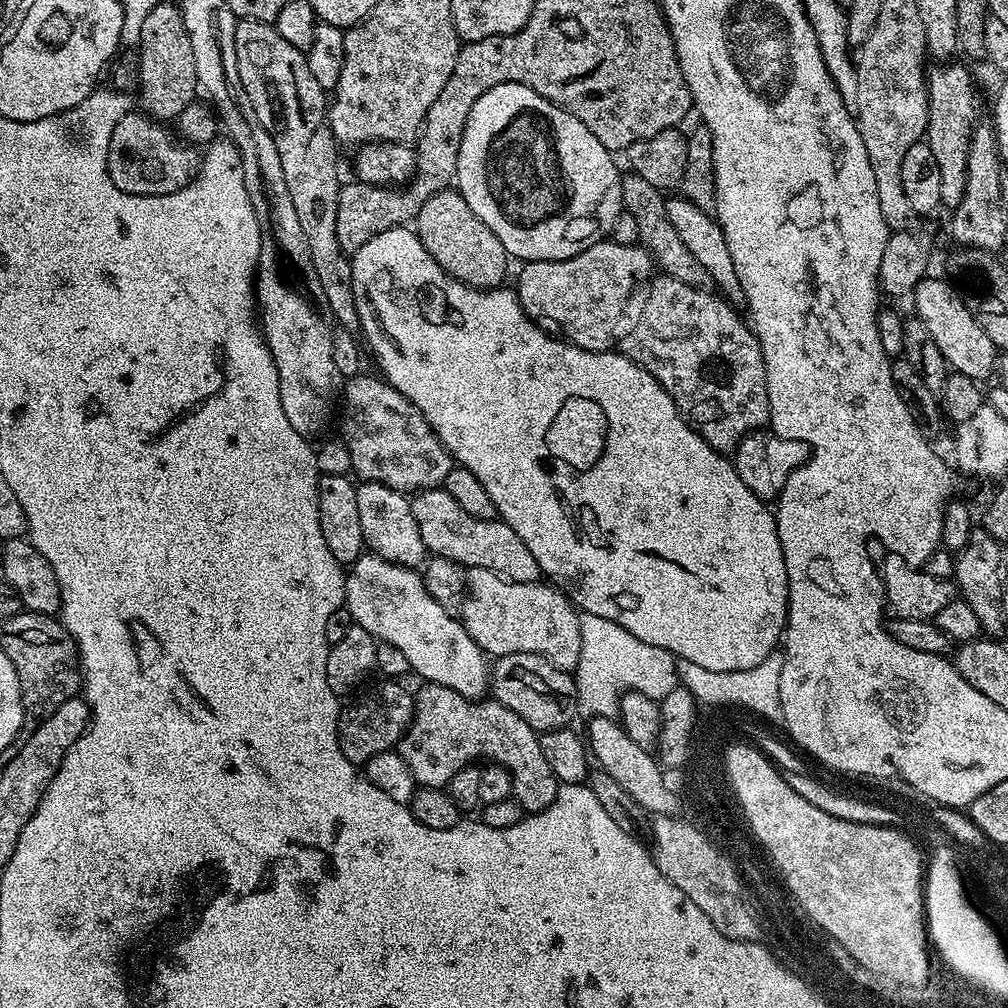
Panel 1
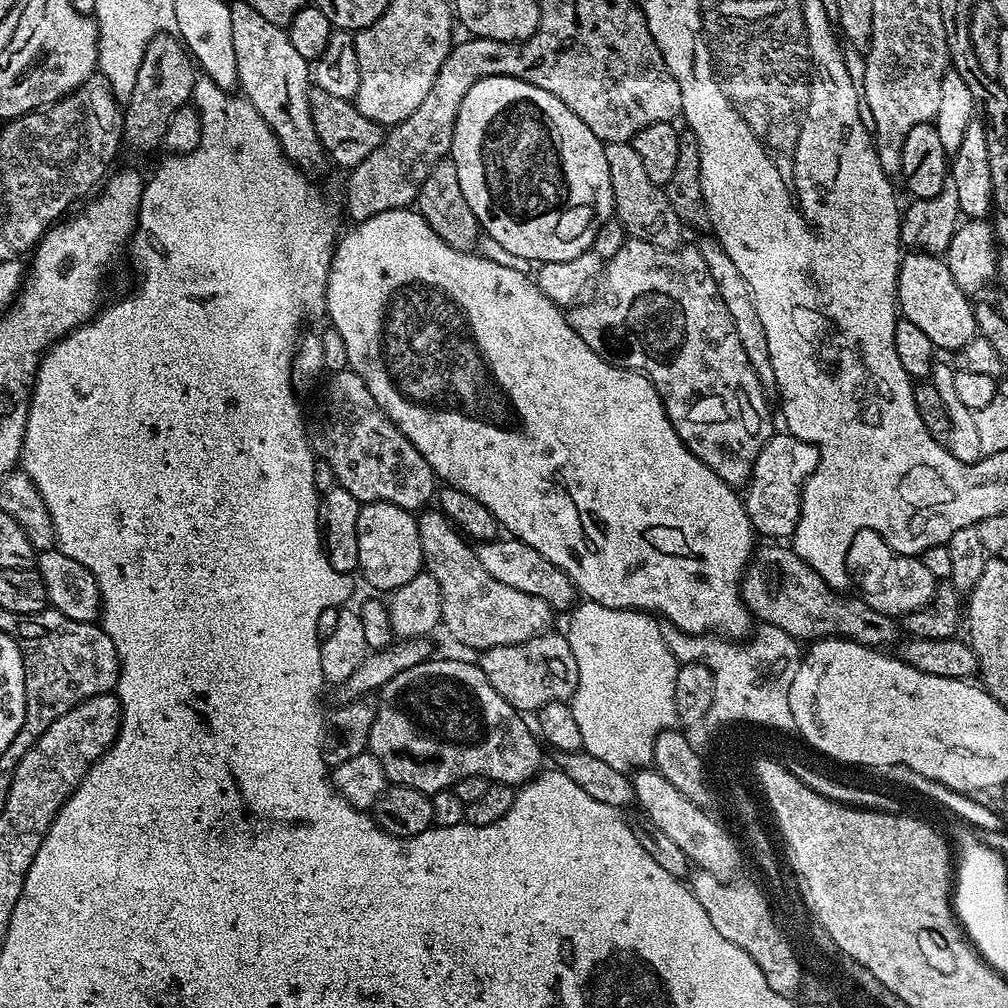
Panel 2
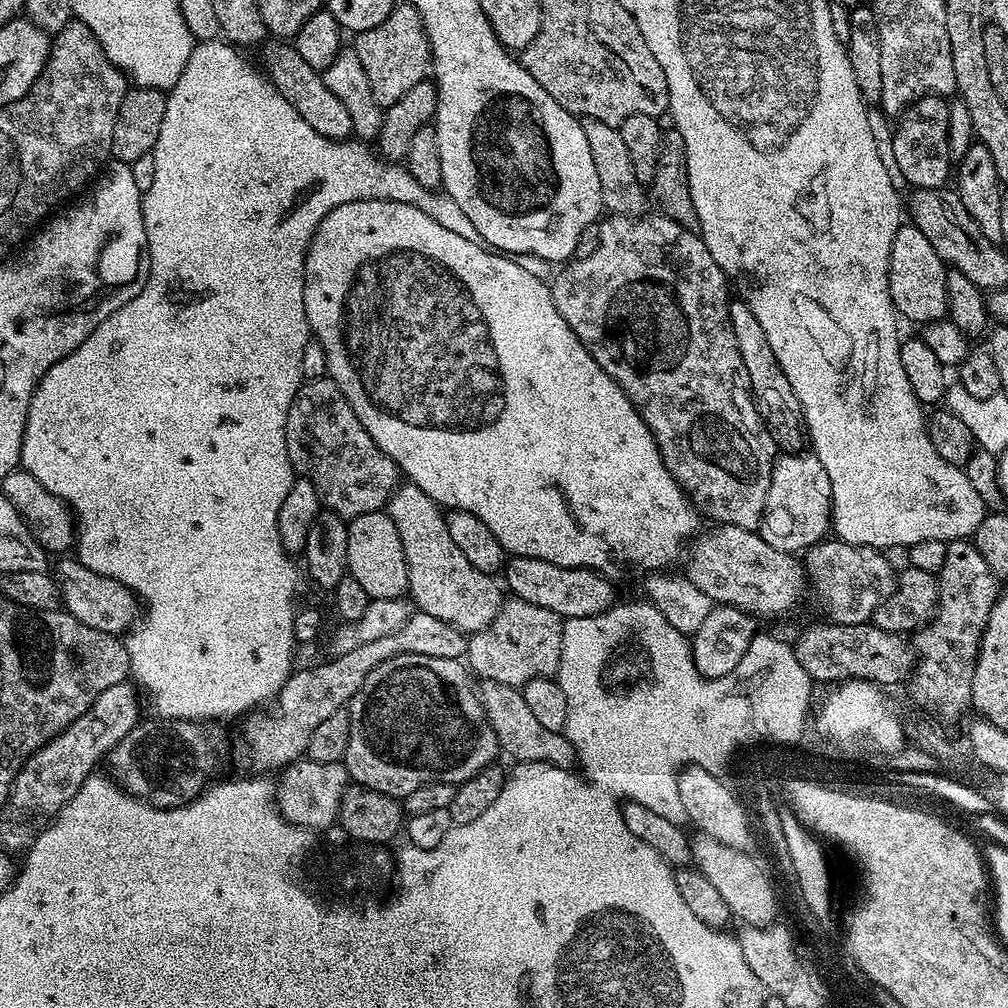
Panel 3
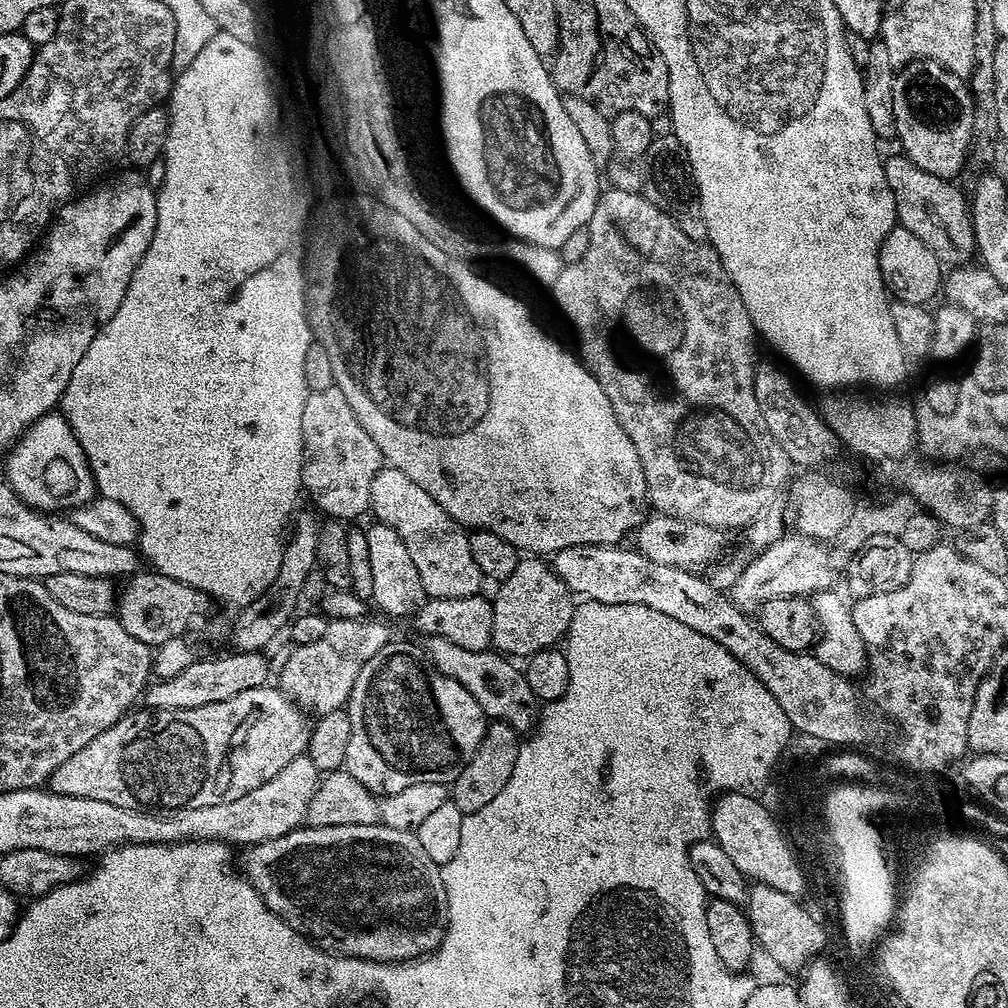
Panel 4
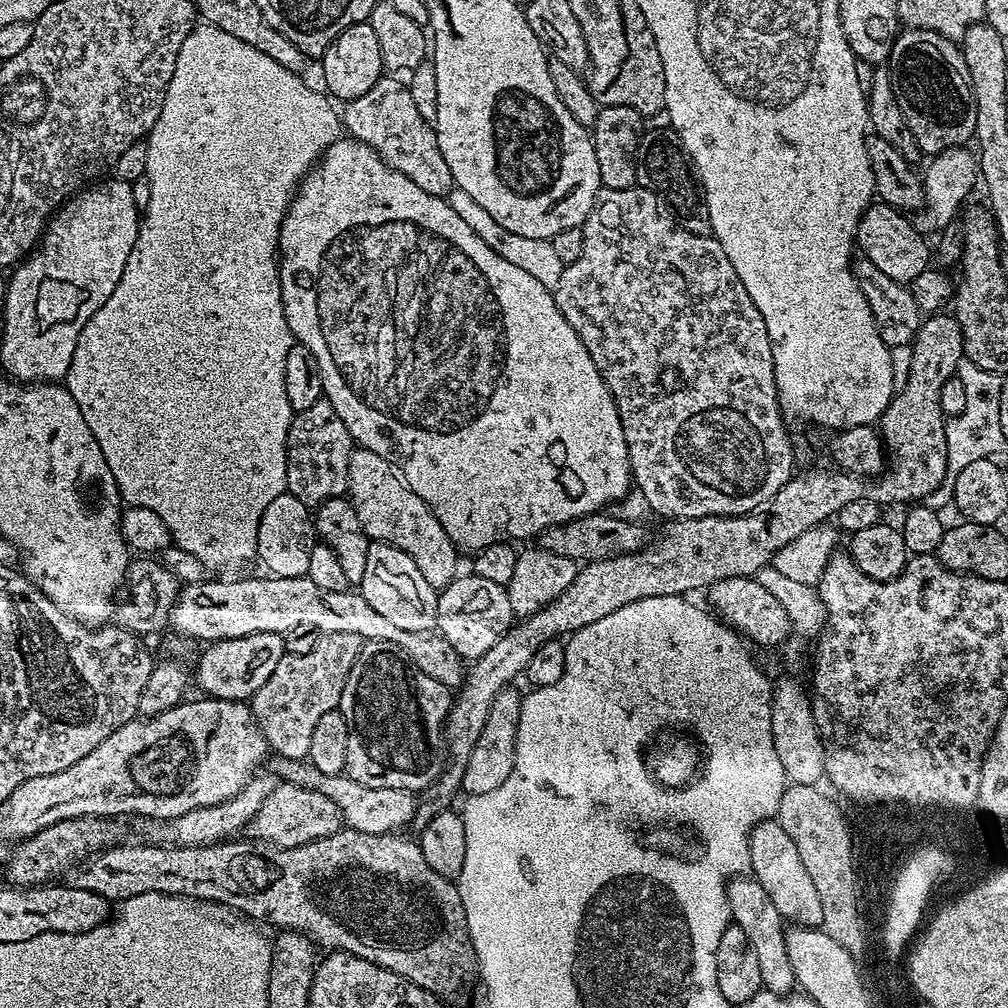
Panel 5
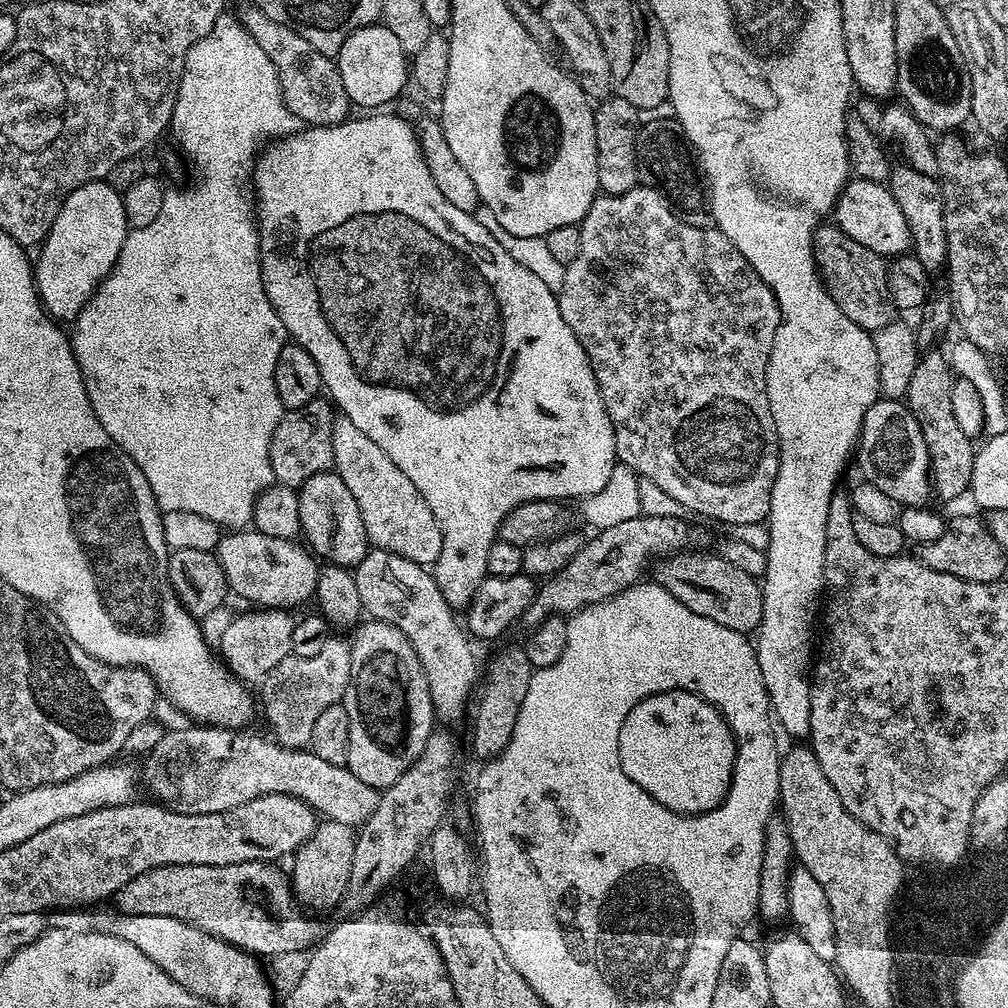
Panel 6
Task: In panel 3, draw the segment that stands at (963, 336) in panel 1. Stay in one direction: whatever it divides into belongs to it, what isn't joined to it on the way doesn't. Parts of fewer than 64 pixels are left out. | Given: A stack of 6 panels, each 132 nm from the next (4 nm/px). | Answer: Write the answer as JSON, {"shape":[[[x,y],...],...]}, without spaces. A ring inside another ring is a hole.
{"shape":[[[911,222],[901,223],[898,234],[894,234],[894,242],[890,246],[890,270],[888,285],[890,298],[897,313],[917,326],[933,324],[935,320],[945,319],[948,315],[948,295],[946,294],[946,278],[948,272],[944,260],[930,246],[926,234],[918,230]]]}

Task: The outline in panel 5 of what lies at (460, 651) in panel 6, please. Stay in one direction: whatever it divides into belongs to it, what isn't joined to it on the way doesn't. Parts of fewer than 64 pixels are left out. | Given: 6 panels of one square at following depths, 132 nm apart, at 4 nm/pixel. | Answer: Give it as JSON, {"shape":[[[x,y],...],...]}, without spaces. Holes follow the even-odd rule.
{"shape":[[[379,542],[369,543],[366,554],[366,570],[362,573],[358,585],[361,596],[383,614],[388,621],[402,630],[414,630],[415,632],[430,632],[436,627],[436,615],[438,614],[438,602],[436,601],[437,589],[426,582],[422,570],[414,566],[414,558],[402,550],[398,550],[389,544]]]}

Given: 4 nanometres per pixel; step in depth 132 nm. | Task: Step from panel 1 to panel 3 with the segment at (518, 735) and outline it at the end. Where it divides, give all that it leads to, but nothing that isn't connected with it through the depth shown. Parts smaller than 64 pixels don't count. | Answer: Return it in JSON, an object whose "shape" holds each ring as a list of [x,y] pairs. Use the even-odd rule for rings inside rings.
{"shape":[[[398,654],[370,670],[350,702],[350,742],[342,761],[349,777],[370,790],[407,798],[423,784],[459,786],[489,767],[498,753],[496,734],[471,679],[460,660],[430,658],[426,654]]]}

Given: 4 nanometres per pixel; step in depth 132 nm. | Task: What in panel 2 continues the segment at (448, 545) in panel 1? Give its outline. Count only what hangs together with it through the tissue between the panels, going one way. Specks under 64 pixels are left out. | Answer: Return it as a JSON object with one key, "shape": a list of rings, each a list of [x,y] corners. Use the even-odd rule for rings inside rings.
{"shape":[[[497,538],[477,543],[474,551],[486,574],[498,578],[498,582],[506,582],[506,586],[514,586],[514,590],[522,590],[522,594],[527,596],[542,598],[542,602],[549,604],[553,610],[568,610],[573,607],[578,593],[572,587],[568,575],[558,570],[554,562],[546,562],[546,558],[542,558],[542,554],[534,550],[534,546],[526,546],[526,542],[515,538]]]}

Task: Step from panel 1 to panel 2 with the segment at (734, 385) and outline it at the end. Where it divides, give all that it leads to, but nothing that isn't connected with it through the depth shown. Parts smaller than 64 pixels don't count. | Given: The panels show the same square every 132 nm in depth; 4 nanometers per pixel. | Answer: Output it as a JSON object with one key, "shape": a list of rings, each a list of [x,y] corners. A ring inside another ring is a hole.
{"shape":[[[625,240],[622,250],[603,265],[598,277],[600,293],[593,300],[585,299],[567,309],[568,324],[598,358],[608,364],[617,364],[619,368],[641,372],[660,395],[666,414],[685,446],[706,462],[722,482],[744,486],[770,435],[768,423],[772,416],[764,397],[766,388],[758,382],[758,374],[754,374],[754,366],[750,366],[746,350],[742,350],[730,310],[726,310],[722,294],[718,294],[718,286],[714,286],[714,278],[710,278],[710,269],[699,247],[686,247],[668,251],[650,242]]]}

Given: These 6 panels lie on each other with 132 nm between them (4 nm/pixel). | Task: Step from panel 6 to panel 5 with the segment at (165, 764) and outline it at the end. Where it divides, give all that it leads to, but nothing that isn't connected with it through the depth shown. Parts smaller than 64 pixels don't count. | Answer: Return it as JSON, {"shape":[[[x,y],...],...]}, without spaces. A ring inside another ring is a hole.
{"shape":[[[276,756],[273,759],[271,771],[285,784],[302,786],[306,790],[314,790],[318,794],[326,794],[338,806],[341,821],[355,832],[362,834],[378,834],[386,836],[399,833],[407,824],[413,823],[416,815],[417,797],[406,790],[397,788],[375,788],[374,786],[362,786],[362,782],[354,782],[346,774],[335,776],[334,774],[322,774],[307,760],[291,760]]]}

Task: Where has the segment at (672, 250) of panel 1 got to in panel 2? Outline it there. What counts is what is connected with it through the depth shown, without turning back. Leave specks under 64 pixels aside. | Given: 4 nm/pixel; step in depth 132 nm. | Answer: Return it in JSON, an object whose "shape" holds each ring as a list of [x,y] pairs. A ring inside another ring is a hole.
{"shape":[[[630,142],[607,144],[604,150],[610,173],[610,186],[614,193],[612,205],[615,219],[622,222],[631,239],[650,242],[651,245],[668,251],[679,247],[683,243],[683,224],[678,214],[674,213],[674,208],[670,206],[667,191],[647,177],[643,163],[632,144]]]}

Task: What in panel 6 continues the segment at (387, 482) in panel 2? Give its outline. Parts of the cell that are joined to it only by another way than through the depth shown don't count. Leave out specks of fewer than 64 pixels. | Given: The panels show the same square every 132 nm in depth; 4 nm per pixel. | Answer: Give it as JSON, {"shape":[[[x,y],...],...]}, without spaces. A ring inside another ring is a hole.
{"shape":[[[324,398],[306,402],[306,406],[301,408],[285,411],[284,417],[274,430],[274,438],[270,438],[270,466],[275,483],[298,490],[306,482],[306,478],[314,478],[314,474],[329,471],[333,467],[332,439],[336,417],[333,405]]]}

